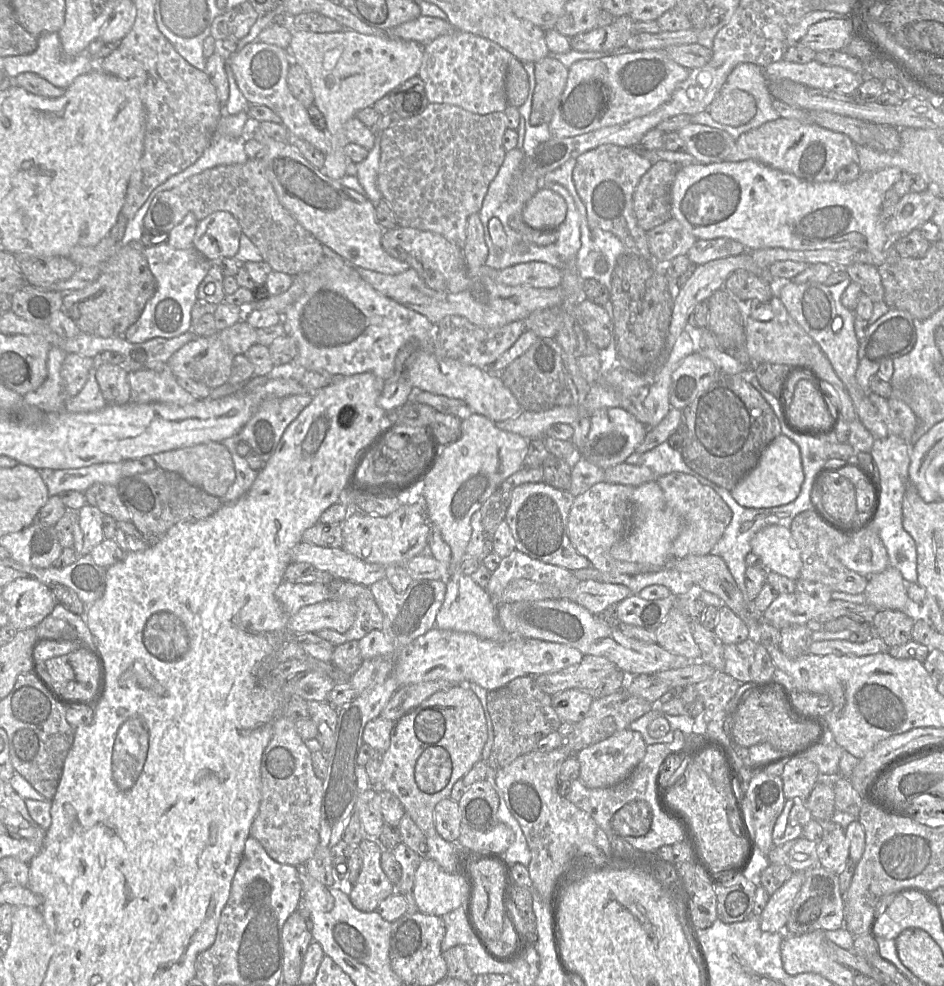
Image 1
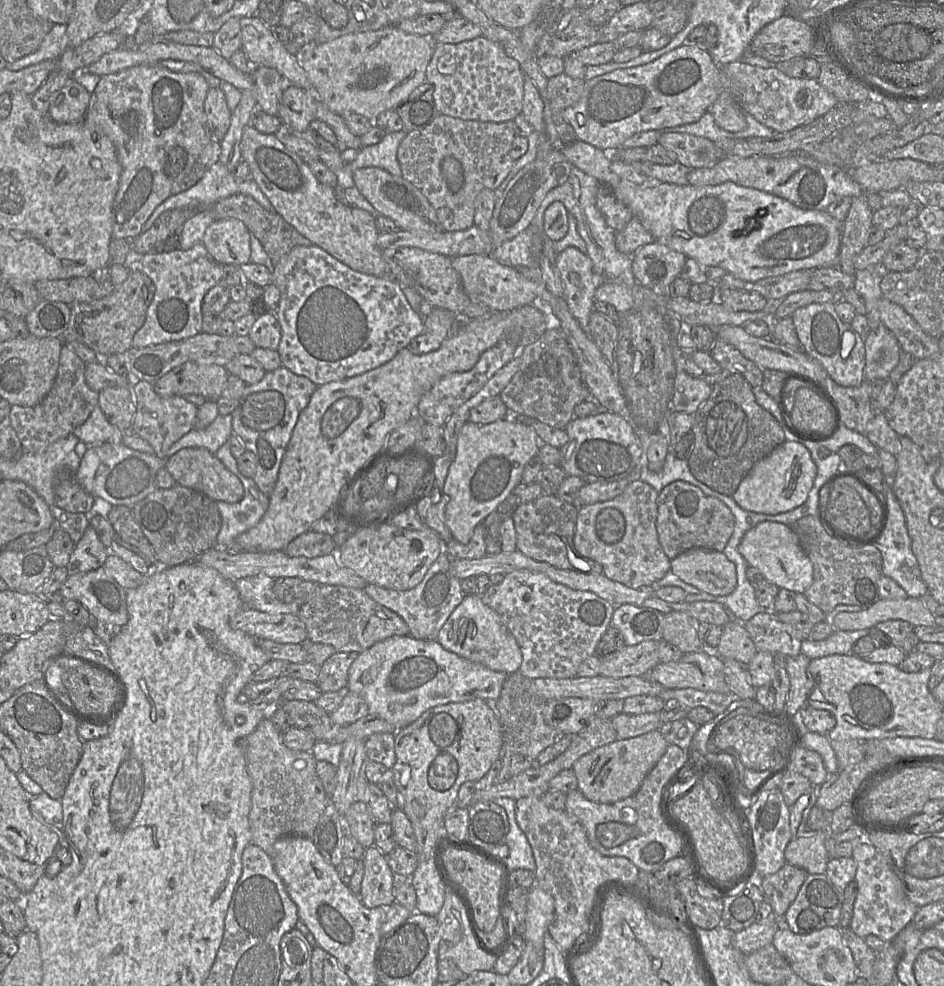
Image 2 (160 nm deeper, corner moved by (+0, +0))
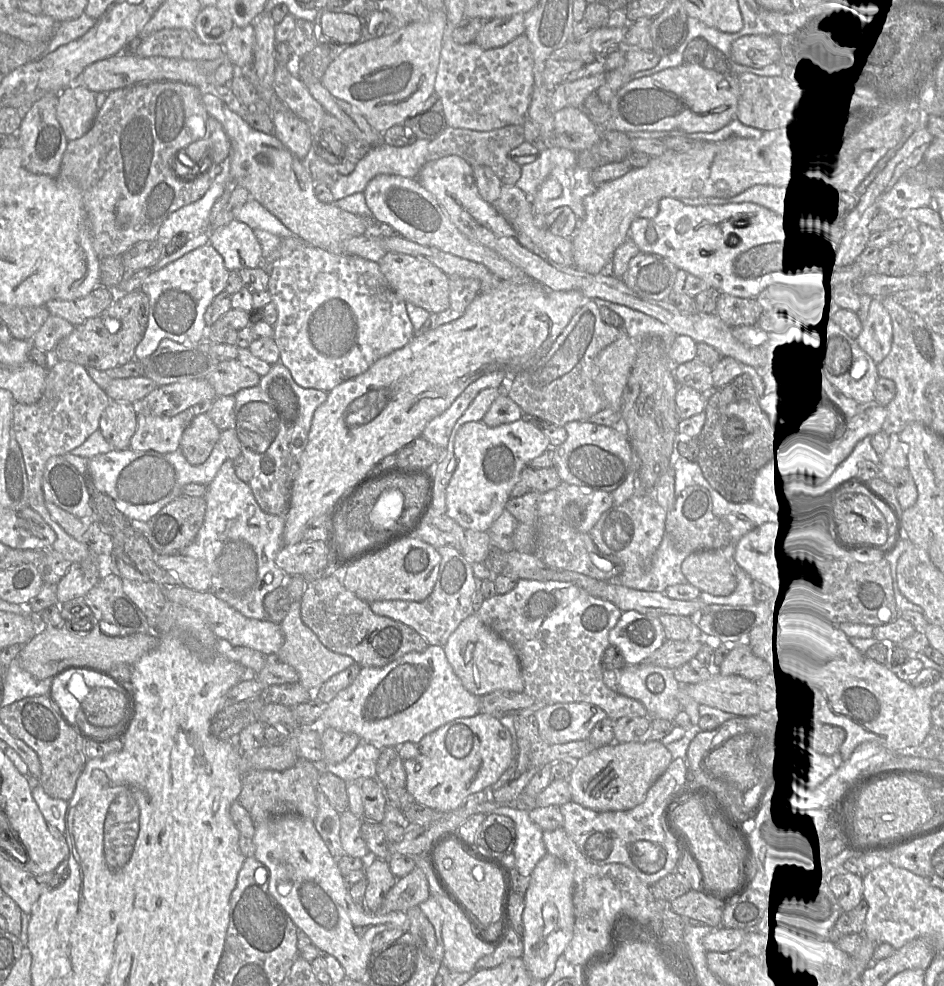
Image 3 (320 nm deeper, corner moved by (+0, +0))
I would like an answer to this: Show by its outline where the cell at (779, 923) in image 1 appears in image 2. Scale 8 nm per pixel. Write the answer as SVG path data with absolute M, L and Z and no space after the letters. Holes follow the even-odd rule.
M772 912L767 918L767 922L755 922L749 927L736 932L733 938L733 946L744 954L750 954L759 948L770 945L781 925L782 919Z

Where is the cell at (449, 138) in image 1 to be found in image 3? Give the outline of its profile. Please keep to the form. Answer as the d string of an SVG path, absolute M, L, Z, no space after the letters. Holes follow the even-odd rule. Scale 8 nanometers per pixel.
M508 125L490 131L475 131L470 129L447 126L443 133L428 144L426 161L431 162L449 155L463 158L472 167L485 165L492 169L502 185L515 186L521 177L521 167L510 157L510 151L524 142L522 125Z

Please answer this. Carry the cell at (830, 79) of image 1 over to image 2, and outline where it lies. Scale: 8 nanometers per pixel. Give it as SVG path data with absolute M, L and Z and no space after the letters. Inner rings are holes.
M741 60L720 67L729 79L731 92L741 109L775 132L786 132L824 115L838 104L838 100L816 79L791 78L777 67L763 68Z

